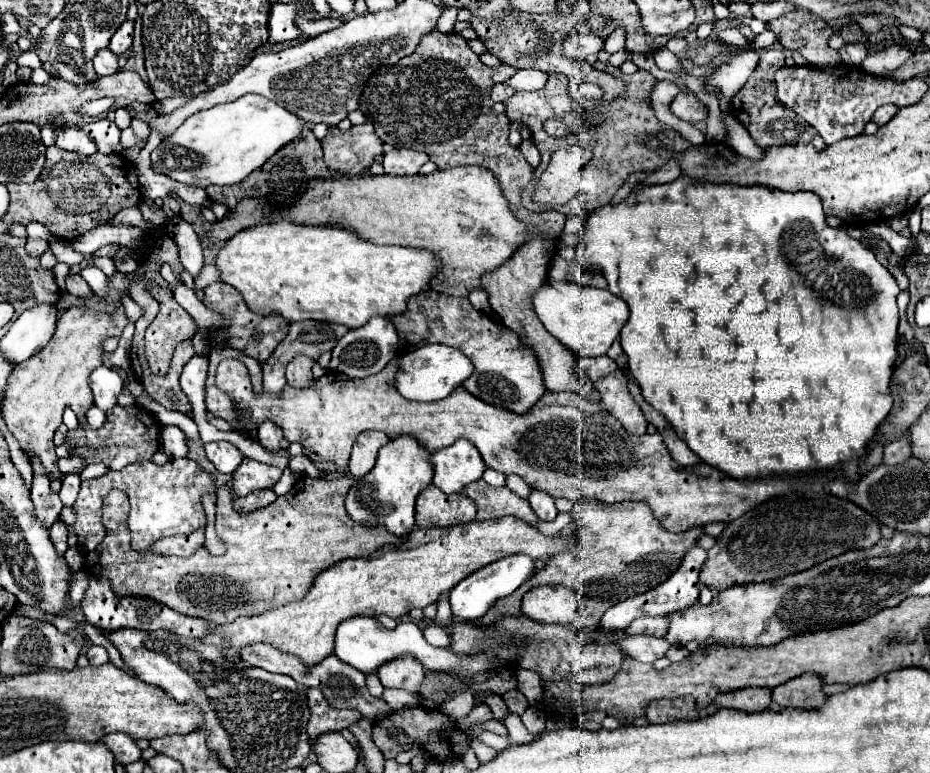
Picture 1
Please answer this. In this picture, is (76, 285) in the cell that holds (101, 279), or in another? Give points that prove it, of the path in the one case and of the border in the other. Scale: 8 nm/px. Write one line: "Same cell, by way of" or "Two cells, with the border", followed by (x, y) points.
Two cells, with the border (80, 274), (83, 277), (83, 280), (85, 280), (85, 282), (87, 282), (87, 284), (89, 284), (89, 286), (91, 287), (92, 293)

